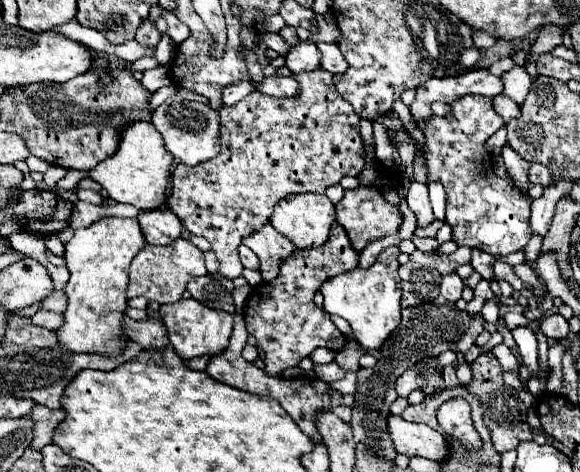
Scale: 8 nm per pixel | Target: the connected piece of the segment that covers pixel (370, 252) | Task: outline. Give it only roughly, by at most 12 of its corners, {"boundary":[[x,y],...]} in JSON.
{"boundary":[[400,235],[378,239],[360,253],[358,267],[370,267],[386,247],[398,245]]}

